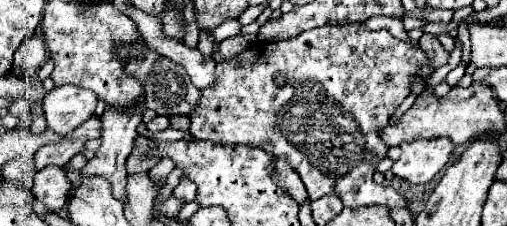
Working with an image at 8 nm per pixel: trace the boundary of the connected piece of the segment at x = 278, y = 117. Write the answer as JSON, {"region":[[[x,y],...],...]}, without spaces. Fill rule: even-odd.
{"region":[[[348,23],[348,25],[324,25],[324,27],[316,27],[312,31],[304,31],[300,33],[296,39],[290,41],[278,41],[266,43],[266,45],[255,45],[245,49],[238,55],[234,55],[228,61],[222,61],[216,65],[216,81],[208,87],[202,89],[200,93],[200,101],[196,105],[196,109],[188,115],[190,117],[190,133],[194,139],[204,139],[204,141],[212,141],[212,143],[220,143],[220,145],[252,145],[252,147],[260,147],[266,153],[286,159],[290,163],[290,167],[294,171],[298,171],[300,179],[306,185],[308,197],[310,201],[316,201],[324,195],[338,195],[340,201],[346,207],[362,207],[362,205],[388,205],[390,209],[394,207],[410,207],[410,201],[406,197],[402,197],[396,189],[388,189],[382,187],[378,183],[374,183],[372,173],[374,167],[380,159],[386,157],[388,147],[384,145],[384,141],[380,141],[380,129],[384,125],[388,125],[392,113],[402,105],[402,101],[412,93],[412,77],[420,75],[422,67],[430,67],[430,61],[426,59],[426,53],[422,53],[422,49],[412,47],[410,43],[402,43],[398,39],[394,39],[386,29],[380,31],[368,31],[364,29],[360,23]]]}

